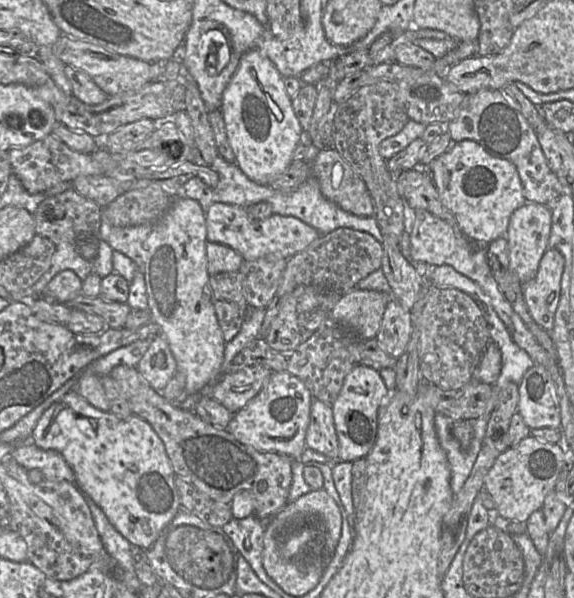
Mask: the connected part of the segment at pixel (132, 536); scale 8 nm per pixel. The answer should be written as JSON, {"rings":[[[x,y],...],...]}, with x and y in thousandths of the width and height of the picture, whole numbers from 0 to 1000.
{"rings":[[[127,654],[89,677],[63,707],[47,741],[98,756],[120,776],[131,793],[136,818],[178,851],[192,875],[230,911],[251,920],[270,906],[279,888],[317,851],[305,813],[307,793],[291,763],[287,746],[265,714],[249,701],[228,694],[213,701],[192,689],[160,681]]]}

